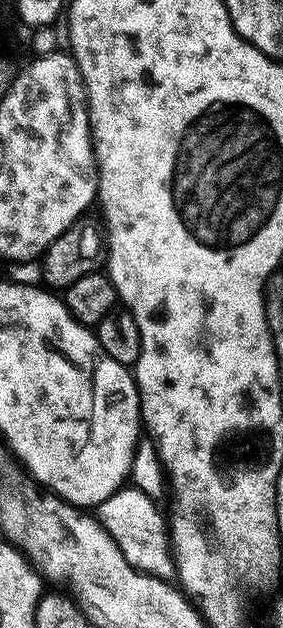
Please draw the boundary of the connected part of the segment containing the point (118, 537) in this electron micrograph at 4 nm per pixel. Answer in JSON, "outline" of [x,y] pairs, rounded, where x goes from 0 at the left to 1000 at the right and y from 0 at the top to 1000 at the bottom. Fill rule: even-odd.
{"outline":[[[470,775],[413,779],[367,801],[339,807],[346,831],[382,846],[382,852],[424,871],[424,884],[452,890],[452,896],[498,912],[537,916],[569,925],[611,927],[615,882],[594,857],[594,830],[555,811],[551,798]]]}

